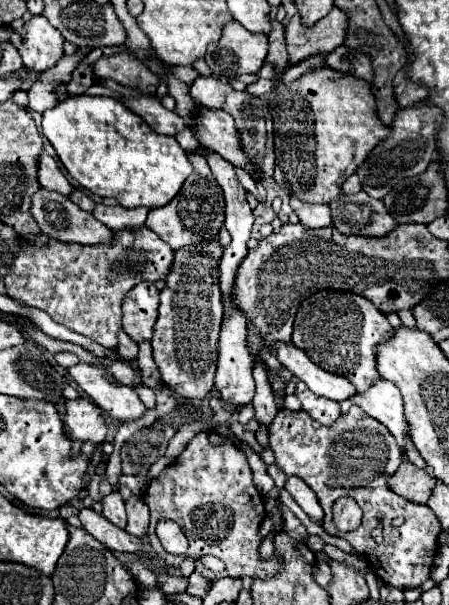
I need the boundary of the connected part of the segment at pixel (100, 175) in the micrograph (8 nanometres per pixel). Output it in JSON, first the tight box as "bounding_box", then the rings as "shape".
{"bounding_box":[42,97,192,209],"shape":[[[66,97],[54,109],[44,111],[42,115],[42,133],[56,149],[66,171],[88,191],[100,197],[114,197],[122,207],[136,209],[156,209],[172,201],[180,191],[186,177],[192,173],[192,165],[186,157],[186,151],[178,145],[174,137],[154,133],[136,113],[126,109],[118,99],[112,97]]]}

